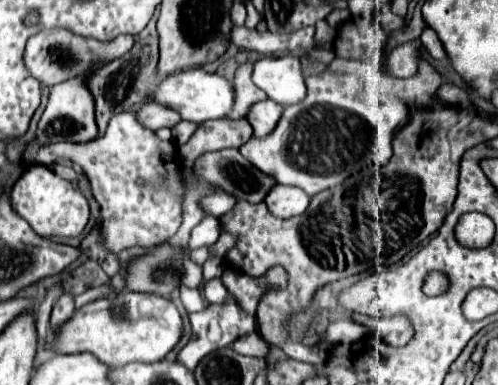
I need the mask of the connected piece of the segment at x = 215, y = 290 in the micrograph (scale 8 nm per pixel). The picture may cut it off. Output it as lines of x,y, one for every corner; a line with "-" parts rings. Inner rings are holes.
212,279
204,285
204,297
208,303
226,305
230,299
230,293
228,293
228,289
224,289
224,283
220,279

